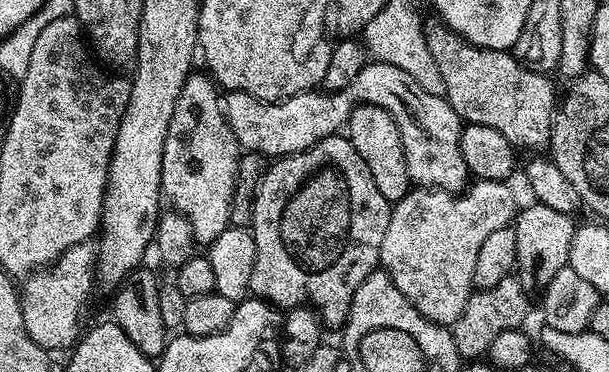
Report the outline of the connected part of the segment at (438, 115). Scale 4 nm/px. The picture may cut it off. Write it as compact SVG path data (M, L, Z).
M376 61L366 62L365 67L359 69L359 77L351 81L347 91L354 95L354 100L379 105L379 109L389 111L391 117L395 117L403 141L407 173L418 188L464 192L471 174L460 153L463 120L453 112L448 99L427 93L427 89L419 86L415 77L407 77L403 69Z

